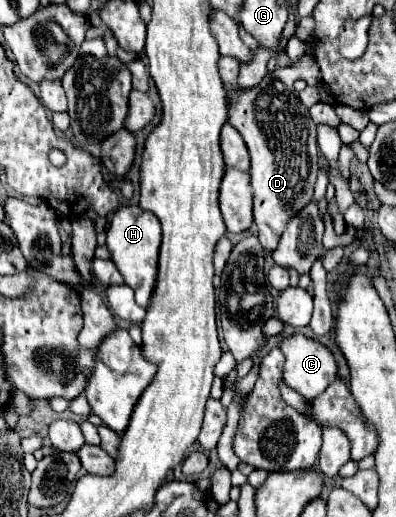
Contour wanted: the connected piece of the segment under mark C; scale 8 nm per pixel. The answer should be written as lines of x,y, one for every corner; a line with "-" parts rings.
295,334
289,338
283,338
279,344
283,356
285,356
285,366
283,366
283,380
287,386
291,386
297,394
301,394
305,400
315,400
337,376
337,364
333,354
329,352
327,346
321,342
307,338
303,334

